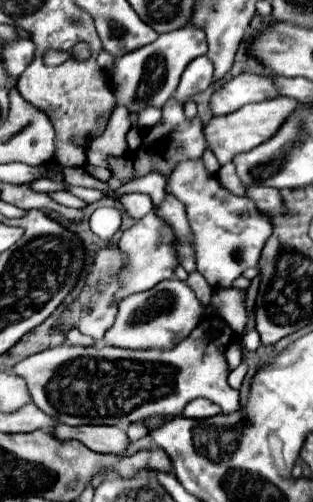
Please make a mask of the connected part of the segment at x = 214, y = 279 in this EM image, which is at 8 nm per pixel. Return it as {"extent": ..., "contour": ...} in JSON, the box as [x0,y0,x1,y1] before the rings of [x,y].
{"extent":[168,159,272,289],"contour":[[[202,159],[178,163],[168,179],[168,193],[184,203],[190,227],[194,231],[196,263],[212,289],[230,289],[248,269],[256,267],[266,239],[272,235],[272,223],[256,209],[248,197],[238,197],[224,189],[216,175],[208,173]]]}

